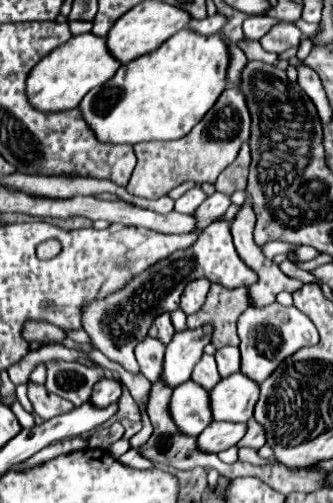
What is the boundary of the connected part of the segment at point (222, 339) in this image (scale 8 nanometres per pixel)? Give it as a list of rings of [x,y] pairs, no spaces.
[[[211,283],[211,291],[201,311],[187,317],[187,327],[197,329],[199,325],[211,323],[215,327],[211,343],[221,349],[223,345],[239,345],[237,319],[249,307],[251,297],[247,287],[225,289],[219,283]]]

